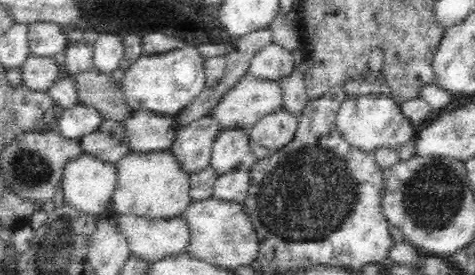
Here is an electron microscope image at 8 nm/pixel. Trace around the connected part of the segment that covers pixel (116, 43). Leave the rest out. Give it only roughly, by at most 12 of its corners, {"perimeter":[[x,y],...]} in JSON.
{"perimeter":[[99,34],[92,45],[90,67],[117,75],[122,40]]}

